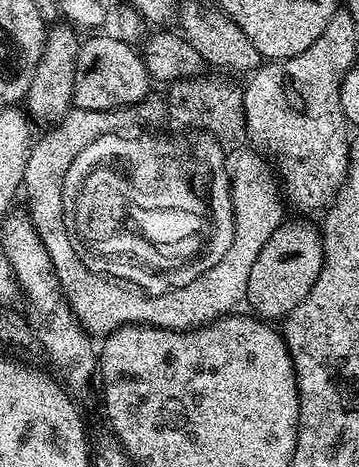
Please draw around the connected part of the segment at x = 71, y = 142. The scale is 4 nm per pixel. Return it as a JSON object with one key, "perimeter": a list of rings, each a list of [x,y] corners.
{"perimeter":[[[76,107],[70,108],[62,121],[56,125],[46,128],[41,138],[32,142],[27,167],[25,168],[25,180],[23,182],[23,193],[29,196],[29,212],[27,218],[34,225],[38,232],[39,239],[43,241],[47,254],[51,257],[51,264],[55,275],[58,276],[59,285],[65,296],[66,303],[70,305],[71,311],[77,317],[78,323],[82,328],[94,338],[104,338],[106,333],[113,333],[120,325],[156,325],[158,329],[197,329],[201,325],[207,325],[210,321],[215,321],[219,317],[224,317],[238,308],[237,304],[245,301],[247,291],[247,278],[251,276],[251,266],[259,256],[259,251],[263,251],[263,243],[271,239],[271,235],[277,230],[278,225],[282,224],[281,205],[283,197],[279,192],[278,182],[275,180],[274,170],[270,162],[264,156],[256,152],[241,151],[236,154],[237,162],[231,166],[231,182],[233,195],[233,238],[227,245],[227,251],[223,254],[223,259],[215,263],[203,275],[189,277],[178,287],[171,287],[166,293],[155,293],[146,295],[140,291],[134,291],[129,287],[122,287],[116,280],[106,279],[98,275],[82,261],[81,256],[71,247],[69,231],[65,225],[63,215],[63,179],[67,175],[67,167],[75,163],[77,156],[86,149],[91,143],[108,138],[111,133],[122,132],[121,125],[113,121],[114,114],[109,111],[87,111]]]}

